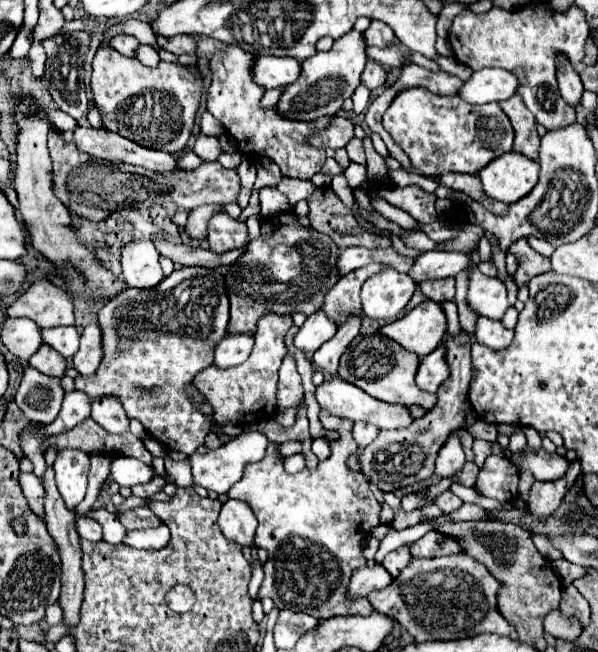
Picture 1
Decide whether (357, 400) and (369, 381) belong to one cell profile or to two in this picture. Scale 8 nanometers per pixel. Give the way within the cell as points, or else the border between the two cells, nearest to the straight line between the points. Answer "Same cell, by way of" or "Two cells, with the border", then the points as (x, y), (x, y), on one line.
Two cells, with the border (337, 376), (342, 378), (343, 381), (357, 386), (360, 390), (364, 390), (368, 396), (376, 400), (409, 406)

